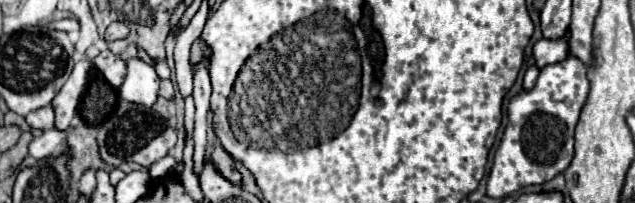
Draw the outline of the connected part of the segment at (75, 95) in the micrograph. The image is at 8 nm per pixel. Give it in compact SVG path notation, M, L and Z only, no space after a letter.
M90 48L86 52L88 60L82 60L76 64L74 72L70 74L68 82L62 86L62 90L56 94L56 98L52 100L52 108L54 108L54 128L56 130L68 130L72 118L76 116L84 86L86 86L86 76L90 70L90 58L94 58L94 54L98 54L94 48Z

